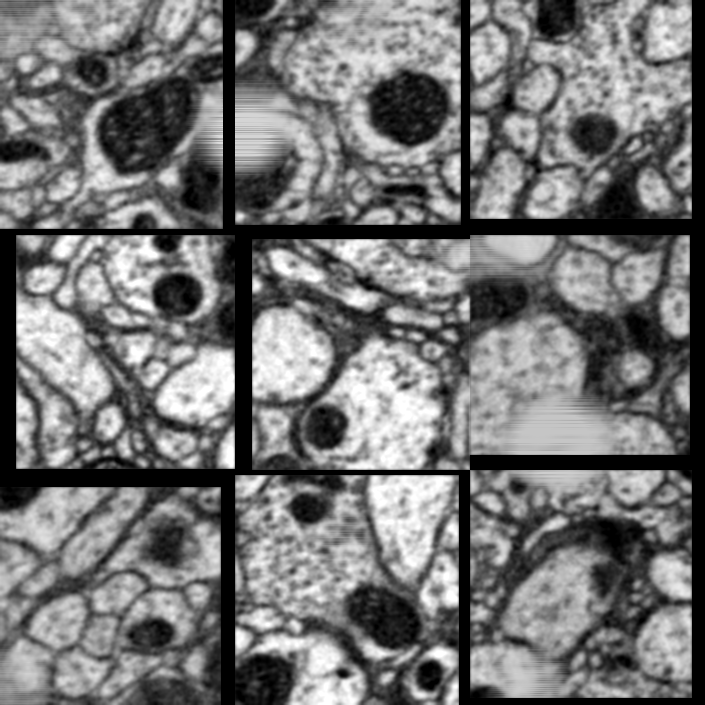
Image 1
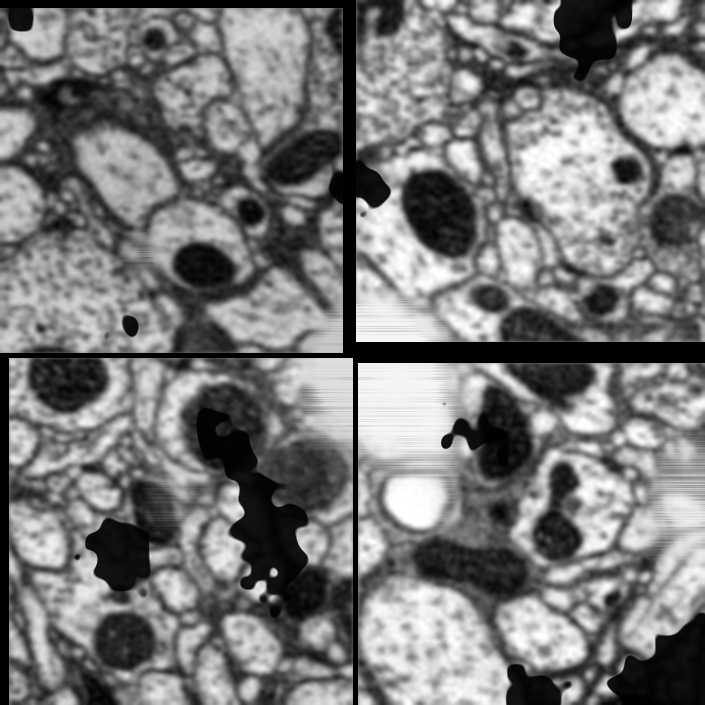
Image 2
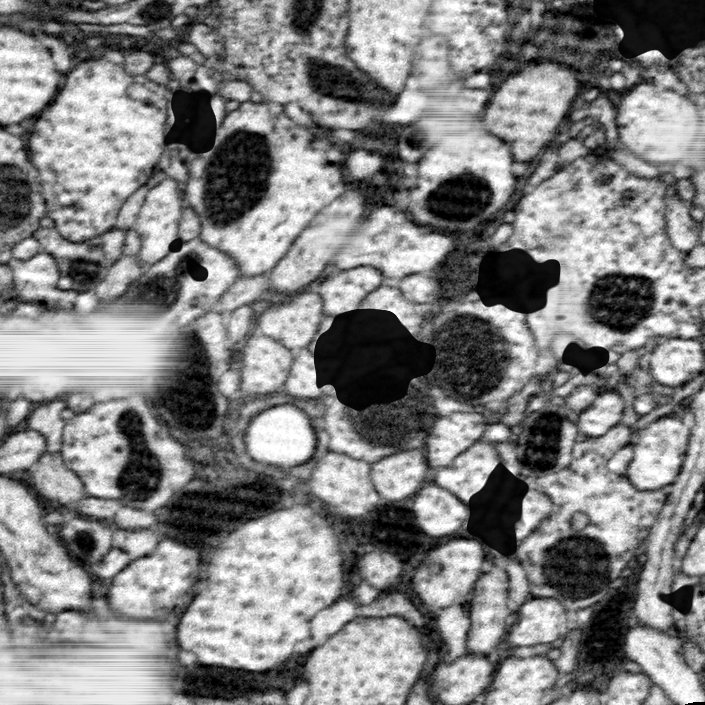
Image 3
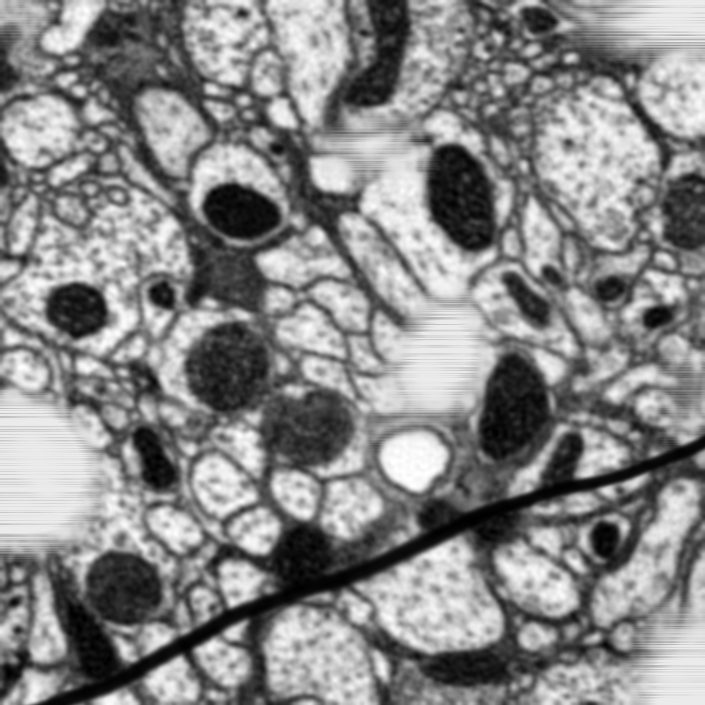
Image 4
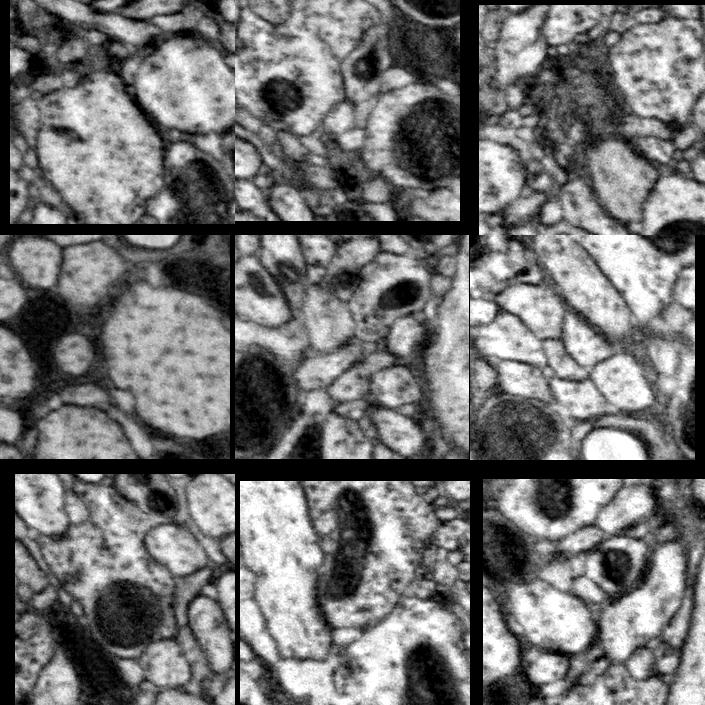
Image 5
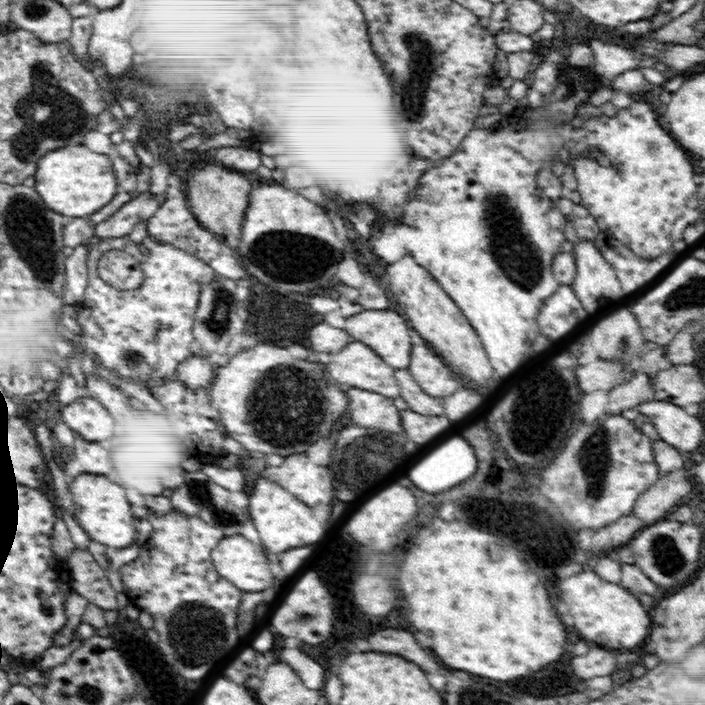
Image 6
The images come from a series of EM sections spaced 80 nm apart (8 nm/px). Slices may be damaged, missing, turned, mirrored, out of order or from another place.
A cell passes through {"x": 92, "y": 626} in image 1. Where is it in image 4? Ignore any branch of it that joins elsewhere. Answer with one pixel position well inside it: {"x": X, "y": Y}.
{"x": 360, "y": 351}

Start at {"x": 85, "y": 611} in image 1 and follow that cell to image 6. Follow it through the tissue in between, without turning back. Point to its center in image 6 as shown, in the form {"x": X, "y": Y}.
{"x": 434, "y": 377}

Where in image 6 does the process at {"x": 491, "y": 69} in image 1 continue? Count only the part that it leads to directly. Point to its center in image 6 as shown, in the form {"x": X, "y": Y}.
{"x": 284, "y": 523}

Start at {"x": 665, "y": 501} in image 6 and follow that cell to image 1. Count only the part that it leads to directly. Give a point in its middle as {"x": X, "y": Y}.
{"x": 92, "y": 288}

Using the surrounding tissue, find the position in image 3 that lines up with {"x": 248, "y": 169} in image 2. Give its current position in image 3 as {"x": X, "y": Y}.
{"x": 412, "y": 102}

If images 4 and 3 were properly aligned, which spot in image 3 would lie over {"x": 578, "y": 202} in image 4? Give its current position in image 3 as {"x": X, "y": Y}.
{"x": 119, "y": 188}

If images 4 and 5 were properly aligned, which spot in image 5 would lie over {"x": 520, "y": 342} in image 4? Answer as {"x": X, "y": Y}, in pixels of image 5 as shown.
{"x": 260, "y": 333}

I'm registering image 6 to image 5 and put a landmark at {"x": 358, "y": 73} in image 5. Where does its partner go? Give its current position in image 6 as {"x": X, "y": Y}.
{"x": 209, "y": 339}

